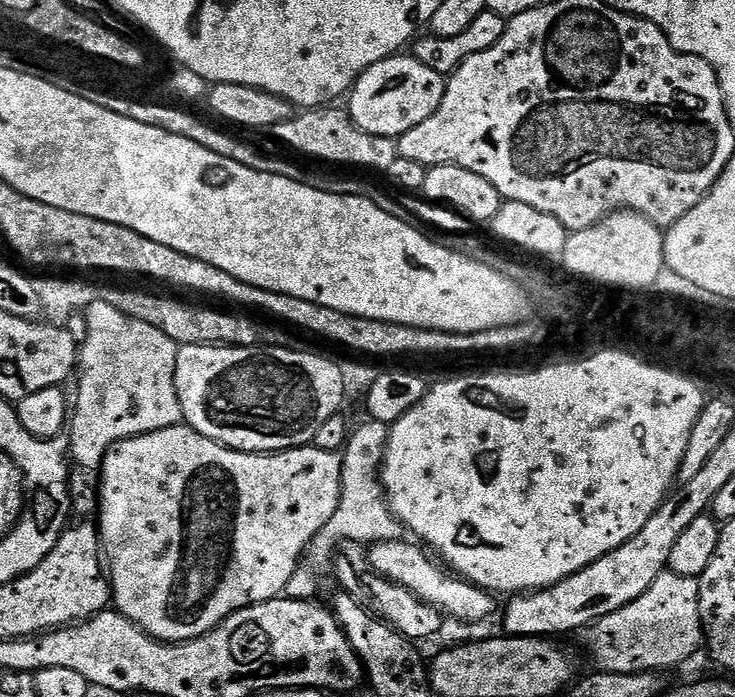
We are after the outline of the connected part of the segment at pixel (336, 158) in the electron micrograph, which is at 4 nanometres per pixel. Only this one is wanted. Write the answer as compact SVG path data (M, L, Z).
M321 106L301 111L280 125L274 125L271 135L276 135L288 148L301 152L304 156L313 156L316 160L325 160L328 164L353 164L356 168L373 168L381 174L387 173L390 166L400 157L397 141L391 136L366 134L340 106Z

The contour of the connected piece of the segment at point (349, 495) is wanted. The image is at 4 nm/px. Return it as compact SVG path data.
M368 418L365 419L365 424L360 424L351 431L351 434L348 437L348 443L344 446L342 450L342 455L344 457L344 461L342 462L342 478L340 479L340 501L338 502L338 510L334 510L334 518L330 518L330 522L326 522L326 526L322 531L312 539L312 543L308 546L308 551L305 553L303 560L300 561L300 567L297 568L296 572L290 578L290 582L288 583L288 588L294 590L297 588L297 593L300 594L312 594L308 592L316 592L320 588L320 575L323 574L324 571L326 573L333 567L333 559L336 556L338 549L340 547L339 544L343 542L343 540L353 540L356 544L364 544L363 546L371 546L373 544L381 544L383 540L399 540L402 536L402 525L399 520L396 519L395 514L393 514L392 509L388 506L388 497L384 494L384 483L380 480L380 467L384 465L384 451L386 450L386 446L388 445L388 434L390 431L389 425L383 424L382 422L378 422L377 420Z

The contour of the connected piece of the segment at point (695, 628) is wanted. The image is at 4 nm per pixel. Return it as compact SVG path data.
M665 570L658 578L654 578L654 586L642 594L642 598L634 598L622 610L614 610L614 614L606 614L606 618L596 621L587 629L588 652L596 659L595 667L605 672L618 674L634 674L635 672L663 673L664 668L676 668L683 660L688 660L705 643L704 627L700 621L700 581L694 576L683 576Z

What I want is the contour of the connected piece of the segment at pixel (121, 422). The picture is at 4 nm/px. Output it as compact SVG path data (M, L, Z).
M102 298L84 311L87 338L80 348L78 396L68 424L70 454L79 467L92 472L119 441L166 429L183 421L174 386L179 345L162 330L122 314Z

